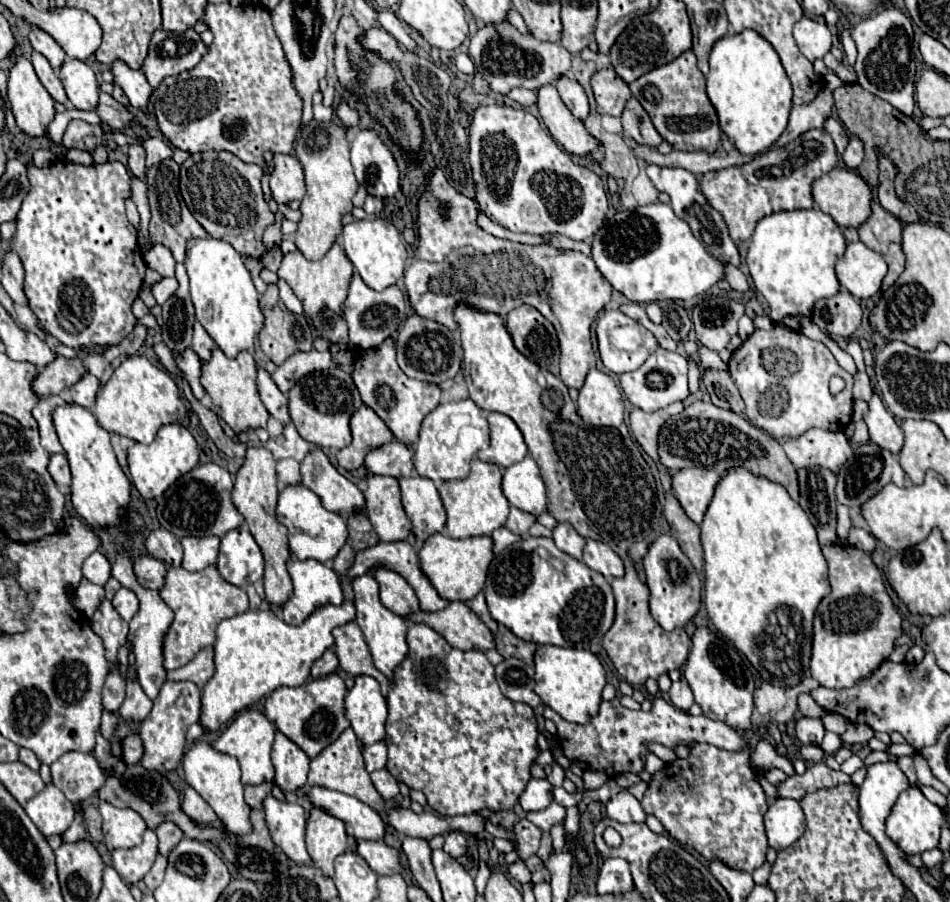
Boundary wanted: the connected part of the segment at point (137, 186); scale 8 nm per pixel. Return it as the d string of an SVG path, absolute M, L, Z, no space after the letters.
M132 176L132 200L136 202L136 208L140 212L140 228L138 238L144 240L148 234L148 222L150 222L150 206L148 206L148 190L144 178Z

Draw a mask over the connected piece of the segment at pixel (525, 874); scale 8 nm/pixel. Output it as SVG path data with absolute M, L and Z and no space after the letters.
M518 860L517 862L511 864L508 870L510 876L521 884L526 884L532 881L532 873L528 870L522 860Z

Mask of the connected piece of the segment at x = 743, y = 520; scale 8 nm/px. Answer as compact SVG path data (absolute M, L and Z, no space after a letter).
M732 468L728 470L728 474L720 480L720 484L716 486L716 494L708 506L708 512L704 516L702 522L702 546L704 546L704 572L706 572L706 584L704 584L704 604L706 604L706 612L708 618L712 620L714 628L726 636L748 660L750 664L760 672L760 676L768 682L776 680L776 674L772 672L772 666L802 666L802 676L810 677L810 650L812 650L812 620L814 620L814 612L816 606L820 604L820 600L830 594L830 584L828 584L828 564L822 556L818 538L816 538L816 530L810 522L810 518L804 514L804 510L800 508L798 502L794 502L788 492L784 490L784 486L770 482L762 476L752 476L750 472L746 472L744 468Z

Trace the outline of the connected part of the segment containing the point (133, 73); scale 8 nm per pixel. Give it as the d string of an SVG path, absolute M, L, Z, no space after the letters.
M116 60L112 62L112 74L114 74L114 84L124 90L130 104L134 108L146 108L152 88L146 82L142 70L132 70L128 64Z

